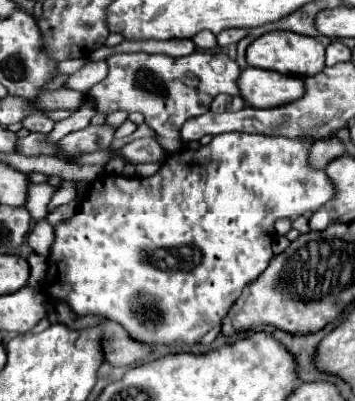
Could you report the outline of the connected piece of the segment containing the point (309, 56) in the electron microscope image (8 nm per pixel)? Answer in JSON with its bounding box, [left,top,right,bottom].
[246,31,324,77]

